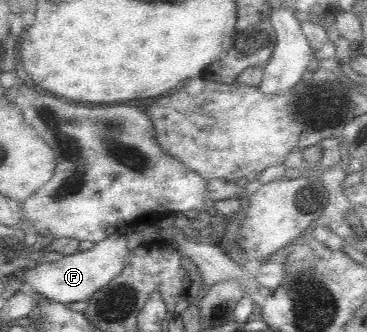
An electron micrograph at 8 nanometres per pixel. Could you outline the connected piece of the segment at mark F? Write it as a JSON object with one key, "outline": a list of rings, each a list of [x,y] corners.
{"outline":[[[113,234],[106,240],[96,242],[89,249],[63,256],[61,260],[46,262],[27,269],[21,279],[25,288],[36,296],[48,300],[69,304],[69,302],[85,302],[99,289],[106,287],[123,270],[125,258],[130,250],[127,249],[127,238],[123,234]]]}

